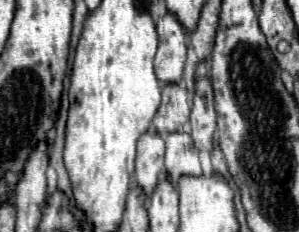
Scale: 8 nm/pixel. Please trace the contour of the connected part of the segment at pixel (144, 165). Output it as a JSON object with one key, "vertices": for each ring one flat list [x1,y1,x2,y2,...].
{"vertices":[[148,131,138,141,136,155,136,185,144,191,146,197,156,189,158,177,164,167,164,139,156,131]]}

